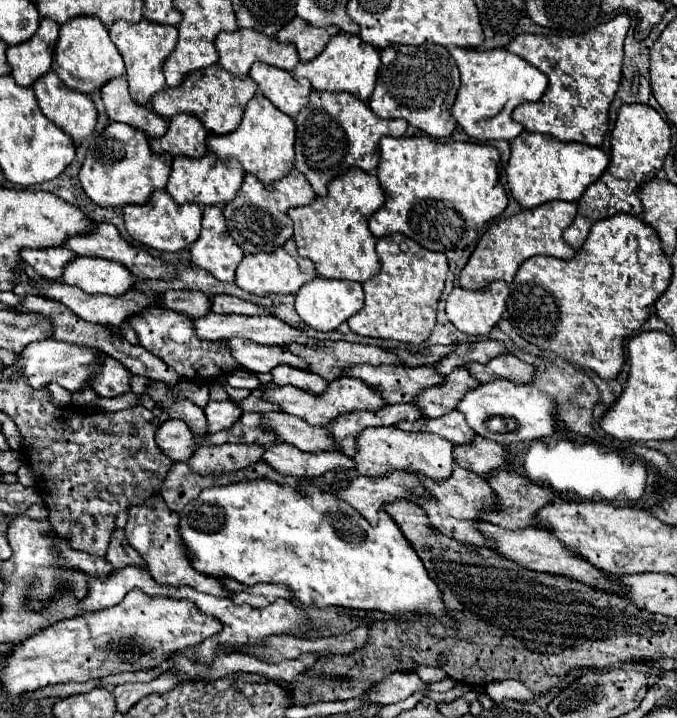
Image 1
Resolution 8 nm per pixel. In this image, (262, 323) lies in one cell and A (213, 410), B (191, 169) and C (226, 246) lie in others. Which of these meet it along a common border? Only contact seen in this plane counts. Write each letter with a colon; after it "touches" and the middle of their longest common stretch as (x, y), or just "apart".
A: apart
B: apart
C: apart

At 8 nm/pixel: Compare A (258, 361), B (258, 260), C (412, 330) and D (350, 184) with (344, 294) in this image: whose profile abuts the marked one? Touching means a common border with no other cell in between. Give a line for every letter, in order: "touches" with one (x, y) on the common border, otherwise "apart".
A: apart
B: touches (305, 284)
C: touches (363, 302)
D: touches (339, 278)

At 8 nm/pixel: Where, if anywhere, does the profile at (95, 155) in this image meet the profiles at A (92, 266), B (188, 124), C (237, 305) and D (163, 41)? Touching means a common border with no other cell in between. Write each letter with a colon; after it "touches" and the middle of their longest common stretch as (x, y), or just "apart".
A: apart
B: touches (157, 154)
C: apart
D: apart

